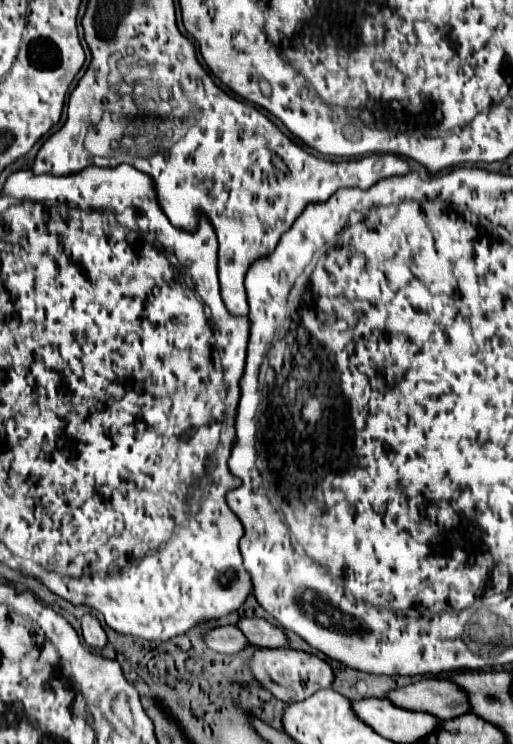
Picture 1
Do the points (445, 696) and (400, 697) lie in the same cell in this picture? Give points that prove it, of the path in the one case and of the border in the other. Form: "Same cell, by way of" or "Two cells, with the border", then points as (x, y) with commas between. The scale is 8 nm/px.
Same cell, by way of (445, 697)

